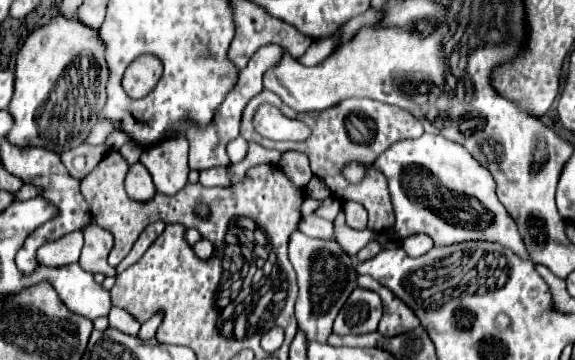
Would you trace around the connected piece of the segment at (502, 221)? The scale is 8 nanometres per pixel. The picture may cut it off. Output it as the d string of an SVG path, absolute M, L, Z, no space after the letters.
M422 134L414 140L398 140L378 156L376 168L388 178L396 214L392 230L398 238L428 234L436 246L466 240L492 240L508 246L520 258L530 260L516 222L512 222L512 216L500 206L492 174L460 148L460 144L432 134Z

